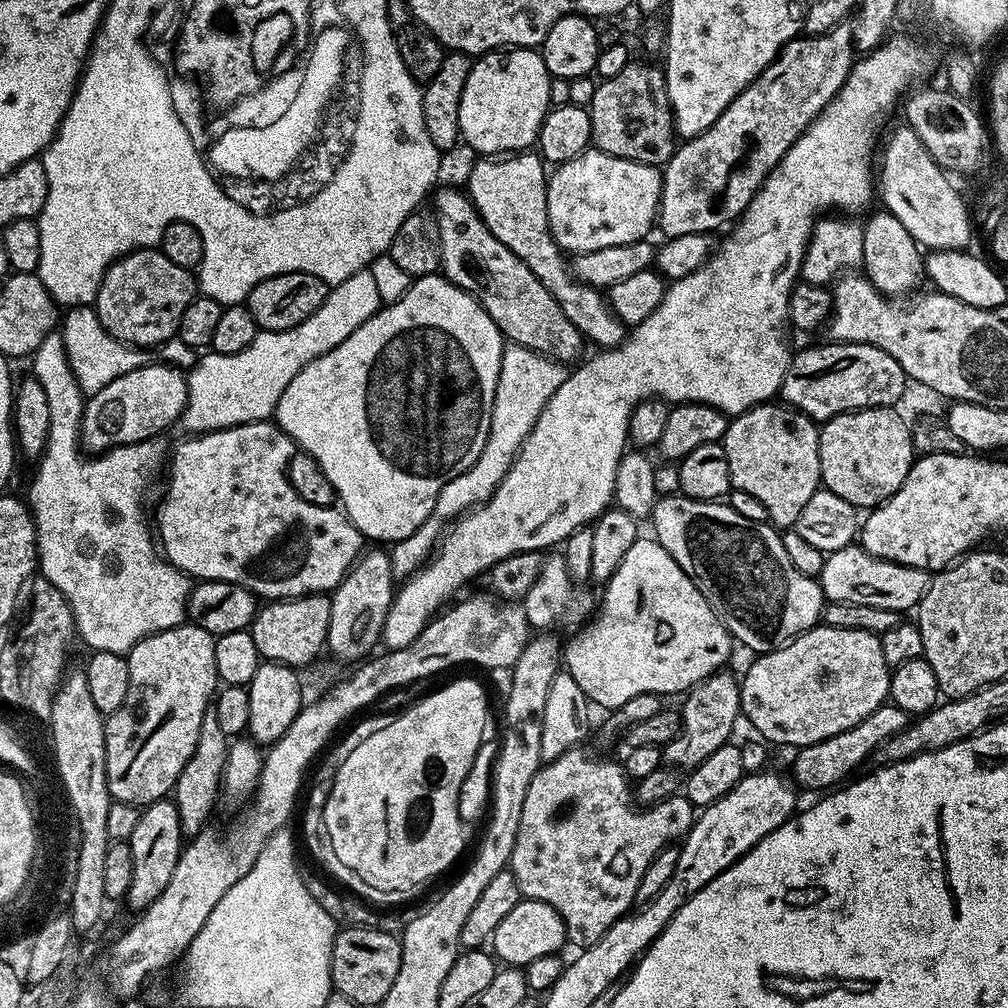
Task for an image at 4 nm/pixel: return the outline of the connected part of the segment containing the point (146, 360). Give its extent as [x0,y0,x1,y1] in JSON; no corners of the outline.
[58,304,198,397]

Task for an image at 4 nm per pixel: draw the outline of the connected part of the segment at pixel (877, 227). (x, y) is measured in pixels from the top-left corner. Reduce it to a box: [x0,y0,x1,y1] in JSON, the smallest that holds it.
[863,210,925,298]

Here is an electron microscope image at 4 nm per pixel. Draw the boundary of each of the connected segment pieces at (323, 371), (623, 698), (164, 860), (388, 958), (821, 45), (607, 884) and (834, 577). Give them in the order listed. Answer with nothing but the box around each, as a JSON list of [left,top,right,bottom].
[[274,274,506,542],[562,538,733,710],[126,799,182,912],[328,926,400,1006],[658,24,853,236],[510,746,698,933],[818,543,929,612]]

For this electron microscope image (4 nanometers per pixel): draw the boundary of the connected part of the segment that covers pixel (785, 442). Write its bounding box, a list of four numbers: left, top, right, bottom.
[723,402,822,529]

